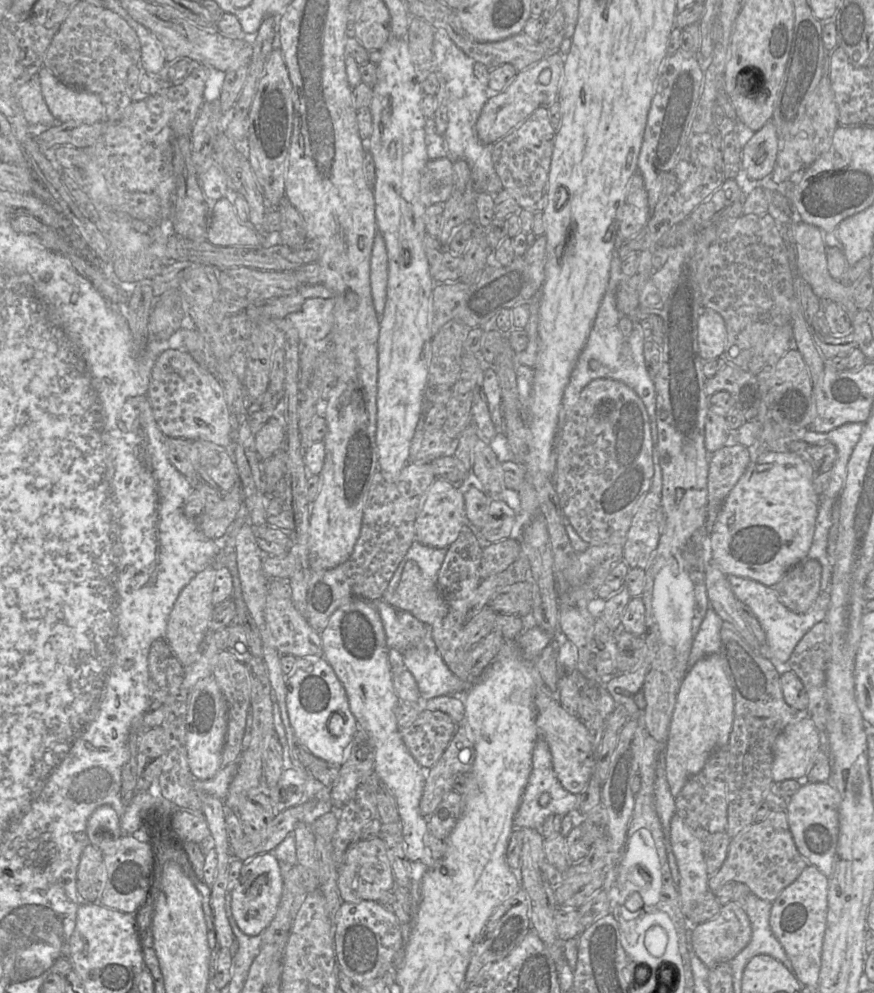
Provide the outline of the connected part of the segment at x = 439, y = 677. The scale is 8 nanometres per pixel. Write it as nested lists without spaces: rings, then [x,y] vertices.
[[[430,632],[426,639],[404,651],[403,658],[405,668],[417,682],[421,700],[441,695],[463,696],[471,685],[451,672],[431,640]]]

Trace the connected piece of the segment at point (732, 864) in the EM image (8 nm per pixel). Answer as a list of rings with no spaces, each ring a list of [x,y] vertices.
[[[771,811],[763,822],[752,823],[731,838],[727,858],[720,870],[709,877],[708,888],[714,893],[728,882],[743,883],[753,894],[773,903],[808,865],[808,861],[796,848],[786,812]]]

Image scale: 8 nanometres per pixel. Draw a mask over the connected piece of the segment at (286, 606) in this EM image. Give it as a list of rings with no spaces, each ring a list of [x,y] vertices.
[[[268,578],[264,616],[272,640],[272,646],[275,647],[281,655],[291,654],[296,658],[323,656],[320,634],[309,625],[306,618],[295,608],[288,580]]]

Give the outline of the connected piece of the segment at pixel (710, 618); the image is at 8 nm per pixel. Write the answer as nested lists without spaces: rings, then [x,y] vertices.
[[[709,608],[694,637],[691,652],[688,659],[688,670],[699,660],[715,653],[719,653],[721,646],[721,617]]]

